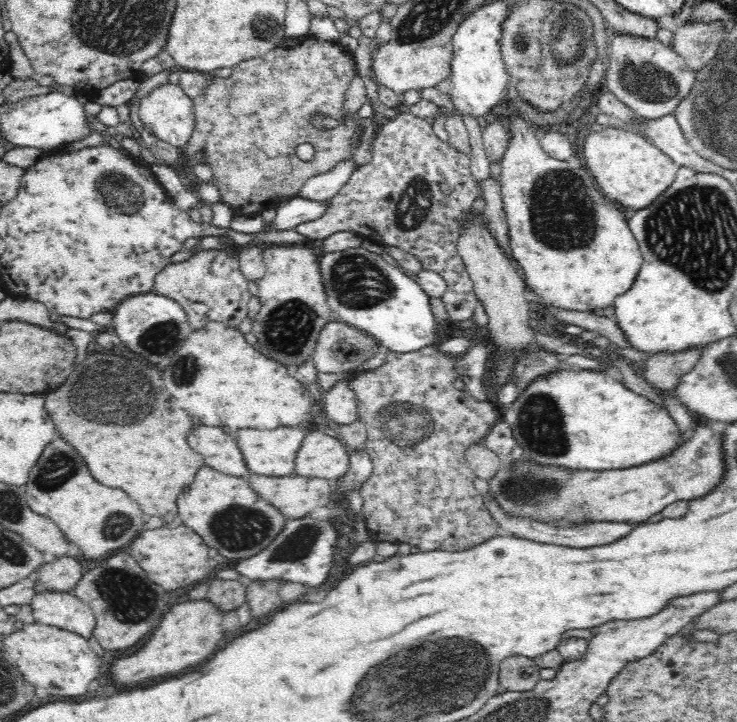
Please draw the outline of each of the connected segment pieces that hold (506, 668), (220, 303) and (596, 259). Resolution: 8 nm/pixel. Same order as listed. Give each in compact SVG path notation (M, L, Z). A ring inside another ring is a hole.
M514 656L502 660L499 666L501 690L508 692L532 690L541 679L540 669L534 659L524 656Z
M208 249L192 255L187 261L170 262L164 266L156 275L152 292L179 302L194 331L212 322L238 327L248 313L248 300L251 297L248 282L232 250Z
M513 108L509 119L508 131L511 139L500 160L502 173L499 183L512 256L524 271L527 294L531 292L530 298L535 296L548 308L552 306L552 309L564 308L572 312L593 312L597 308L613 306L614 298L624 294L634 284L644 260L638 242L628 228L624 212L620 214L620 208L616 210L616 206L596 190L592 174L577 165L575 160L557 161L550 158L536 138L537 128Z

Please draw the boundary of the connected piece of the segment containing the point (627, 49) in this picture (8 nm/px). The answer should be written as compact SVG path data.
M611 33L609 44L604 90L624 102L638 118L654 119L673 114L680 102L692 92L696 71L690 70L671 46L664 46L656 38Z

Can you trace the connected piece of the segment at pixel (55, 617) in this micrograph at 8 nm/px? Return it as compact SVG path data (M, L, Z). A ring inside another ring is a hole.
M64 591L37 592L30 605L36 623L70 630L84 638L92 636L94 614L77 596Z

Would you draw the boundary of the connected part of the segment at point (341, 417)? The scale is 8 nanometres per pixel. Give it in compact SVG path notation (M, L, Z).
M349 378L338 380L333 388L323 393L321 408L325 418L336 424L352 424L360 419L357 413L358 399L350 387Z

